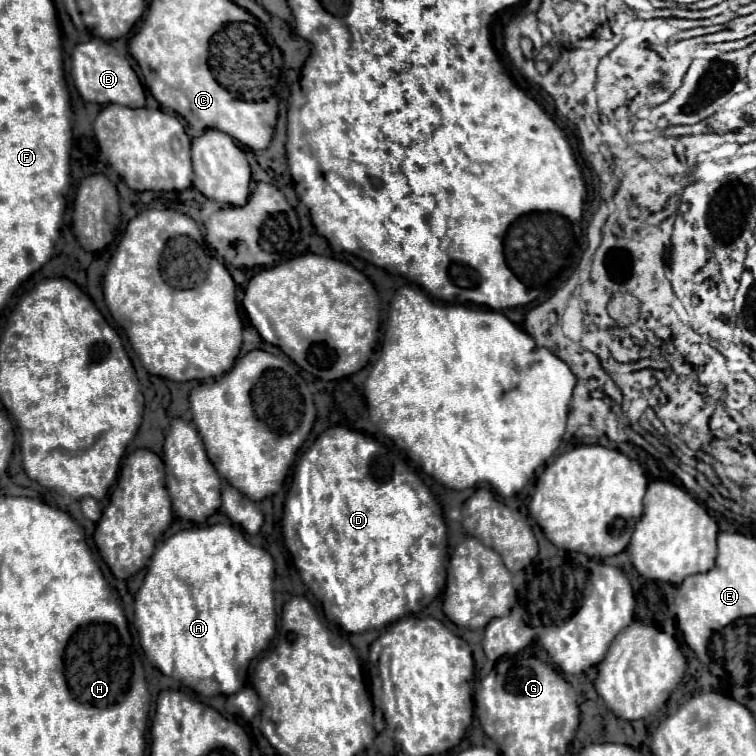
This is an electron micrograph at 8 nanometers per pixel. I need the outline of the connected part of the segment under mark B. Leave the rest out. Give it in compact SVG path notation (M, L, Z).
M92 38L84 44L78 44L72 52L72 78L86 102L96 104L120 104L128 108L144 108L144 88L132 70L130 62L120 56L112 44L100 38Z

